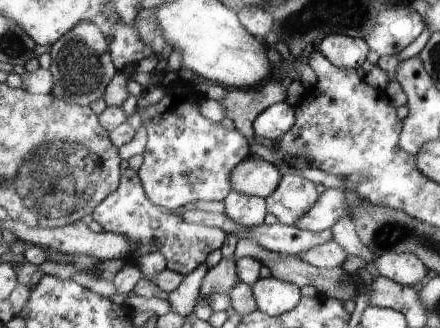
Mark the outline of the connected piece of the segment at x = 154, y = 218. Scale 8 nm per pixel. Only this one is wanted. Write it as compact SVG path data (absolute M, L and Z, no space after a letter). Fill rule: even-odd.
M130 168L122 172L121 186L96 208L93 220L98 222L104 231L129 236L129 239L135 242L135 250L127 262L135 264L138 257L158 251L165 256L170 270L184 276L204 264L208 254L220 249L227 235L218 227L202 226L202 223L186 224L176 211L164 210L155 205L146 196L138 172Z

